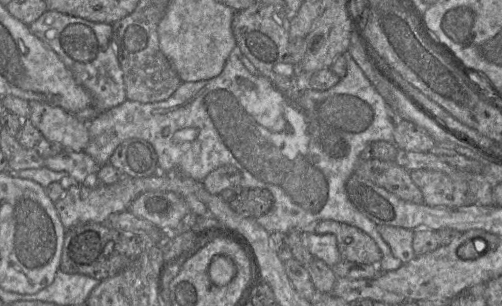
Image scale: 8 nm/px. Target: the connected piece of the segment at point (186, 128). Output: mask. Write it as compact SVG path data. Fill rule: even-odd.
M235 47L218 76L203 81L181 83L164 101L140 103L127 99L99 114L88 123L89 142L83 151L102 166L109 163L114 150L124 141L131 138L143 139L155 149L158 173L166 174L173 169L179 169L198 182L202 182L210 172L221 166L234 166L241 172L242 190L235 193L229 202L230 208L244 217L257 218L257 224L269 234L303 232L312 222L336 221L359 229L376 243L382 254L377 265L380 272L394 271L401 267L403 263L393 256L389 246L381 238L378 226L356 210L346 191L346 183L360 162L361 152L373 142L393 143L394 129L401 119L347 52L346 75L335 86L326 91L306 89L293 103L289 102L268 78L251 75L238 58L242 55L240 49ZM329 135L335 135L347 144L344 156L332 156L323 148L323 136Z

